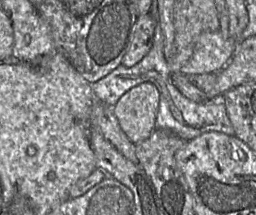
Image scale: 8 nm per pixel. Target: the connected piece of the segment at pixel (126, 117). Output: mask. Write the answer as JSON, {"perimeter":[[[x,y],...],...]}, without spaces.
{"perimeter":[[[145,82],[128,90],[113,106],[121,129],[134,145],[149,138],[156,129],[159,102],[157,87]]]}

